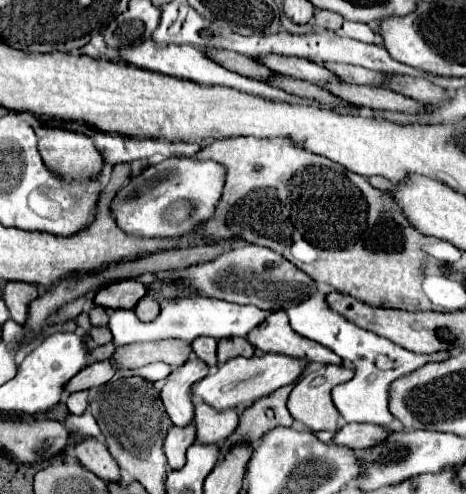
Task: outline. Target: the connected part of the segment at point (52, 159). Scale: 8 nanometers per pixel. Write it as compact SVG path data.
M47 128L45 136L39 138L39 154L53 172L65 178L79 180L79 182L89 182L91 176L97 176L103 168L103 156L101 152L95 150L91 136L61 130L61 128Z

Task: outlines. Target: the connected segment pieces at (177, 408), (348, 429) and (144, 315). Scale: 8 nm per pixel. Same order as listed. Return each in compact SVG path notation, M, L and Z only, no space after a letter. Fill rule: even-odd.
M191 358L185 364L181 364L181 368L171 370L171 374L167 376L159 396L175 426L187 426L193 422L191 388L195 382L205 378L207 372L209 366L203 360Z
M345 424L341 430L337 430L335 444L363 452L373 448L373 444L385 442L391 432L391 428L381 428L379 424Z
M145 296L133 310L135 310L135 314L137 314L139 320L151 322L151 320L155 320L155 318L159 316L159 310L161 310L161 308L159 308L159 302L157 302L157 300Z

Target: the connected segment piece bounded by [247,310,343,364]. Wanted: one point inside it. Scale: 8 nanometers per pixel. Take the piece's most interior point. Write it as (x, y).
(274, 334)

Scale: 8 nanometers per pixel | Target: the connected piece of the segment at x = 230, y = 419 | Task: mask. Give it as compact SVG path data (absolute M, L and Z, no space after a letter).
M199 402L195 406L197 440L203 444L217 444L235 432L237 420L239 420L237 410L213 412L213 408L209 408L209 404Z

